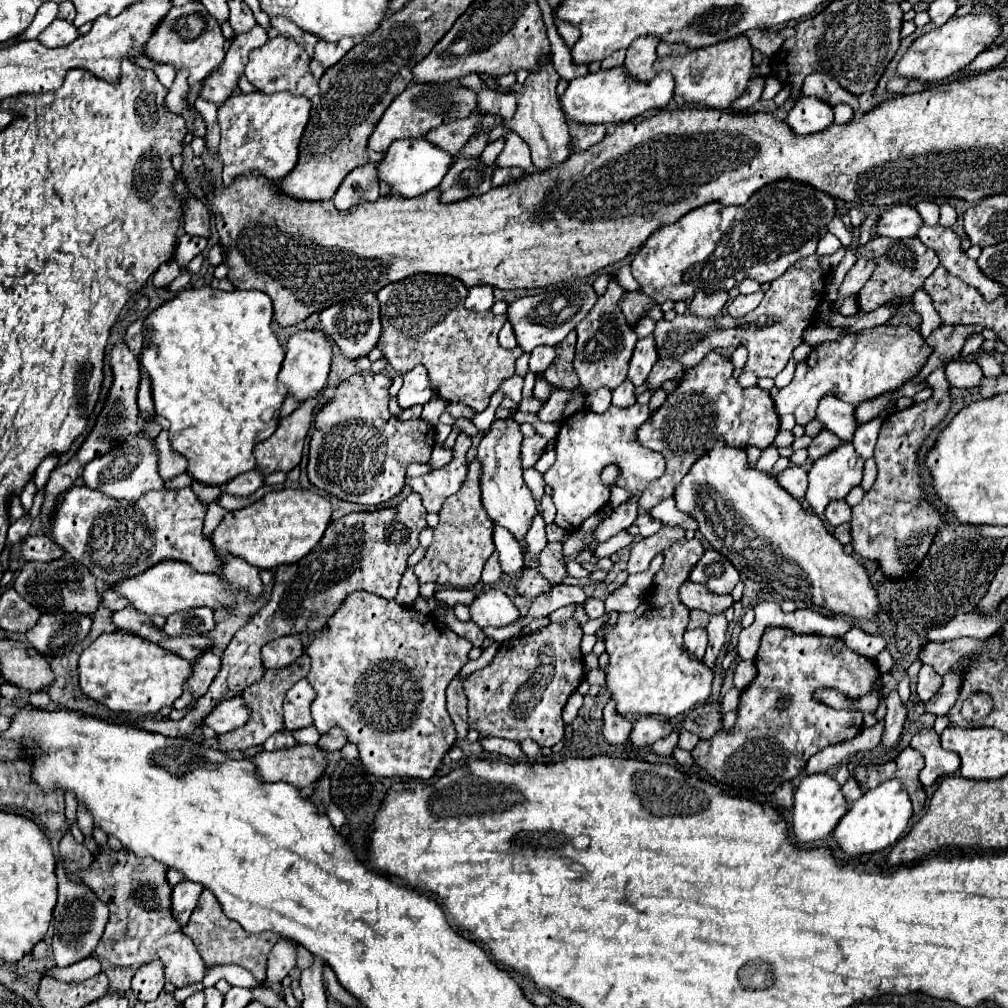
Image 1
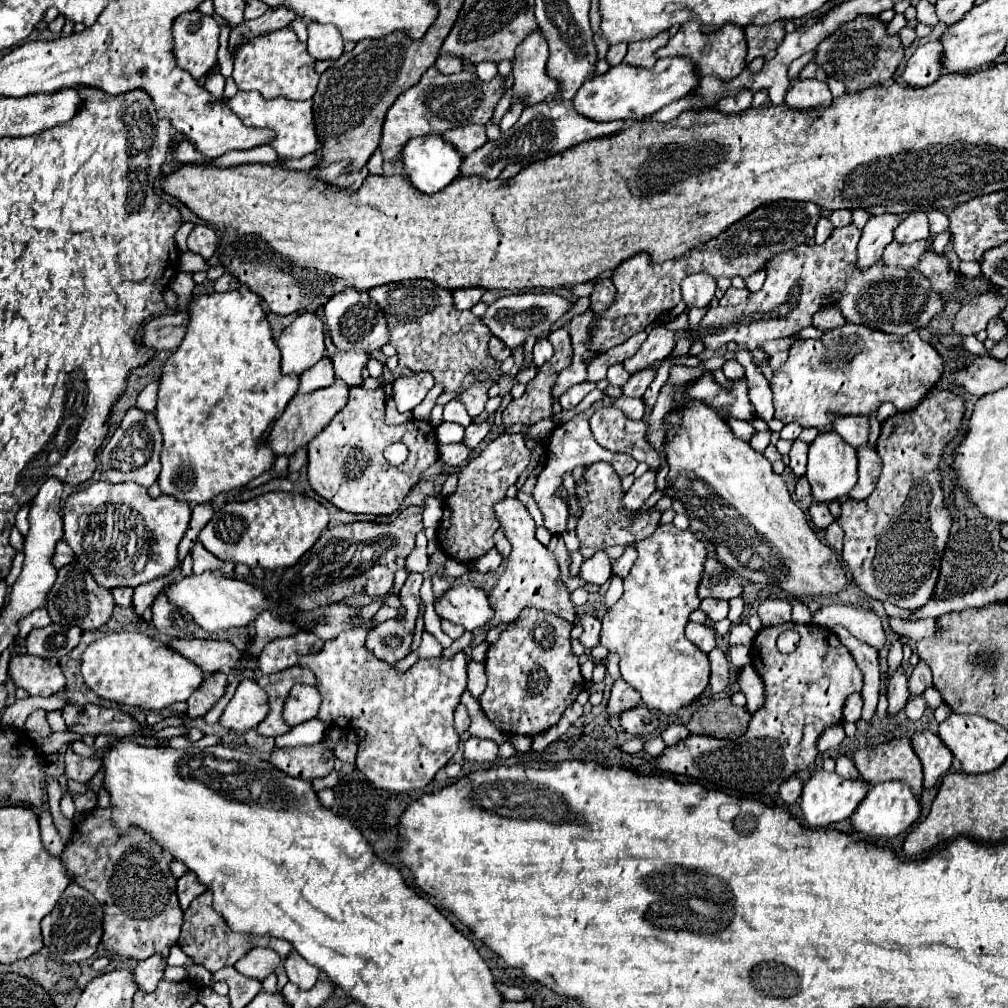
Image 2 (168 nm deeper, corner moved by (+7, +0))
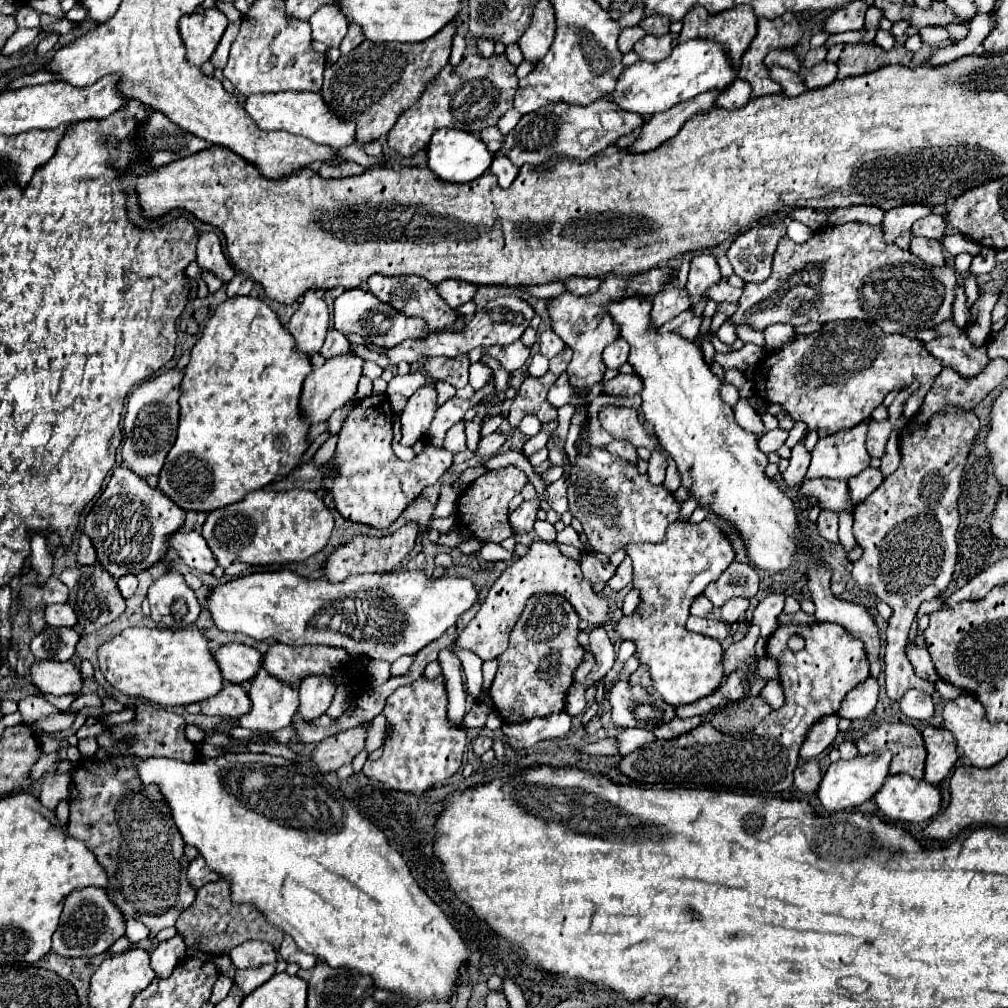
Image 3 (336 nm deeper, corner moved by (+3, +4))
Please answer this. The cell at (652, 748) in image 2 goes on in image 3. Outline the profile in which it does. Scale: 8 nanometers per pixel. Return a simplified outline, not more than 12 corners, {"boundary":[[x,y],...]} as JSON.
{"boundary":[[621,729],[619,753],[653,743],[655,735],[645,729]]}

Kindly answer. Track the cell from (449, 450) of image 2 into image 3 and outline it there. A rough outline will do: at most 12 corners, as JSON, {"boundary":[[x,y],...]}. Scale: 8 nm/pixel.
{"boundary":[[505,435],[483,437],[473,451],[475,457],[491,457],[505,443]]}

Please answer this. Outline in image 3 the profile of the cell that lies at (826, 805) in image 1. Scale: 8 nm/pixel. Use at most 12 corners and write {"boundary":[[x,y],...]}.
{"boundary":[[889,751],[831,763],[817,789],[827,813],[859,807],[889,775]]}

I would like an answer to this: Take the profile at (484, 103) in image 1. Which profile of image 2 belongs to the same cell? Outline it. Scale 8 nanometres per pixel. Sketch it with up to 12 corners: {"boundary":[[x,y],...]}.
{"boundary":[[445,53],[437,59],[435,67],[441,73],[461,71],[461,59]]}

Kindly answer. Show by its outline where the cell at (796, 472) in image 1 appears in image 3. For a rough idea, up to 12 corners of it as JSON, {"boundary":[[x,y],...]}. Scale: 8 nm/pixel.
{"boundary":[[805,479],[801,493],[823,509],[851,511],[847,483]]}

